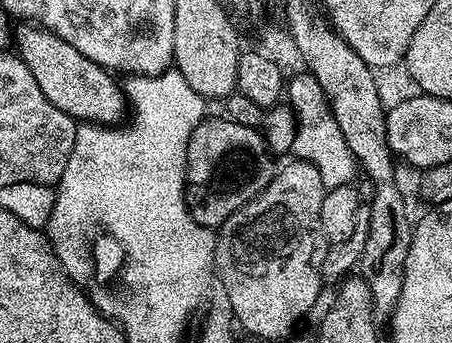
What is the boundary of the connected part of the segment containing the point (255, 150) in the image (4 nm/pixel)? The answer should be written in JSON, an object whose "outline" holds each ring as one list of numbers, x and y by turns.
{"outline":[[205,117,201,120,197,129,193,129,187,146,187,178,185,180,189,188,186,192,187,210,202,227,212,229,222,227,226,219,233,217,233,213,237,213,246,203,256,199,271,184,277,170,273,152,267,146,266,138,256,128,241,125,236,119,230,117,222,118]]}

